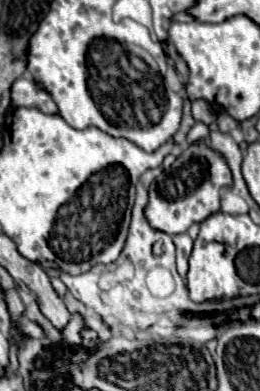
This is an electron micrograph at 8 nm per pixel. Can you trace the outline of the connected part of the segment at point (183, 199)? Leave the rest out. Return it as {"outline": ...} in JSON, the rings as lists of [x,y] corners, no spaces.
{"outline":[[[209,141],[187,145],[187,161],[183,159],[183,177],[167,173],[167,177],[149,187],[145,219],[155,231],[163,231],[167,235],[185,233],[193,223],[201,223],[209,215],[219,211],[219,191],[221,187],[229,185],[231,185],[231,171],[225,159],[209,147]]]}

